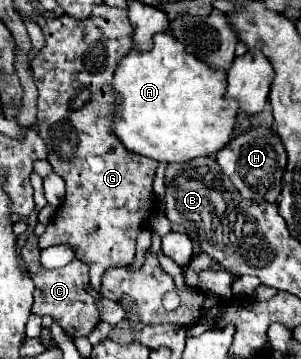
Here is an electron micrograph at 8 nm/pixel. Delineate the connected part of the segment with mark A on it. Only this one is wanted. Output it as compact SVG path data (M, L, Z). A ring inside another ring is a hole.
M155 34L151 50L133 48L117 64L113 134L129 152L167 164L215 154L231 140L239 112L235 102L223 98L225 86L225 74L215 74L203 62L195 62L171 34Z

